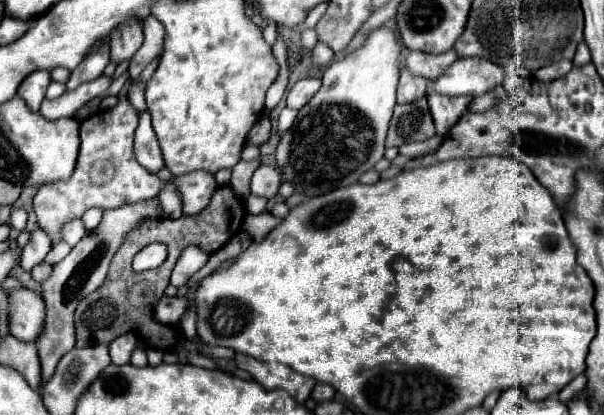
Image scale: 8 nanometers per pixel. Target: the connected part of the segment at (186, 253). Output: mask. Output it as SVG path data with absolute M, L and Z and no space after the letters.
M187 246L183 250L183 254L179 256L175 268L173 268L173 274L171 274L171 284L175 288L181 288L183 284L187 284L189 276L193 276L205 262L209 260L209 254L199 250L197 246Z

